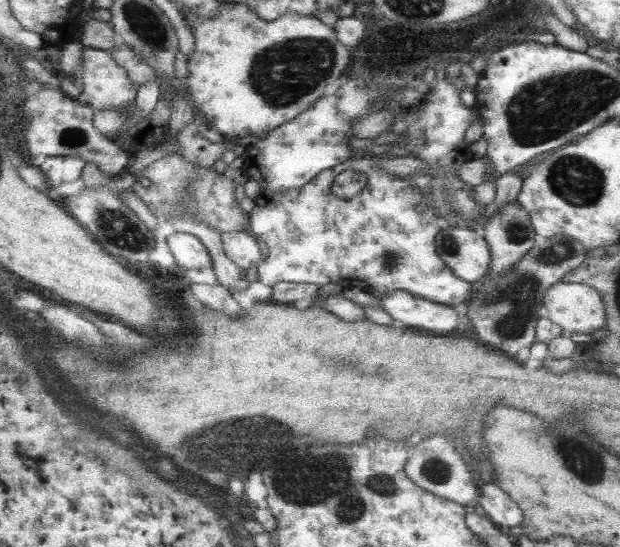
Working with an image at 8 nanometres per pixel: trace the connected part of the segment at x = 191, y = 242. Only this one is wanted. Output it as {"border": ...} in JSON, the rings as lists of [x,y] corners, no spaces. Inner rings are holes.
{"border":[[[173,231],[167,236],[166,244],[179,268],[183,270],[211,268],[211,257],[207,249],[192,234]]]}

